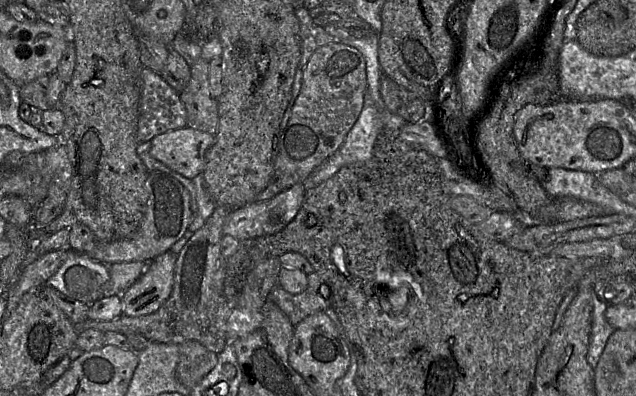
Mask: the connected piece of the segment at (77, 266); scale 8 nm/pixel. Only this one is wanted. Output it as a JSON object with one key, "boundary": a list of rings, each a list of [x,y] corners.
{"boundary":[[[70,249],[65,262],[45,284],[71,299],[93,305],[103,296],[114,295],[107,290],[108,280],[108,265]]]}

